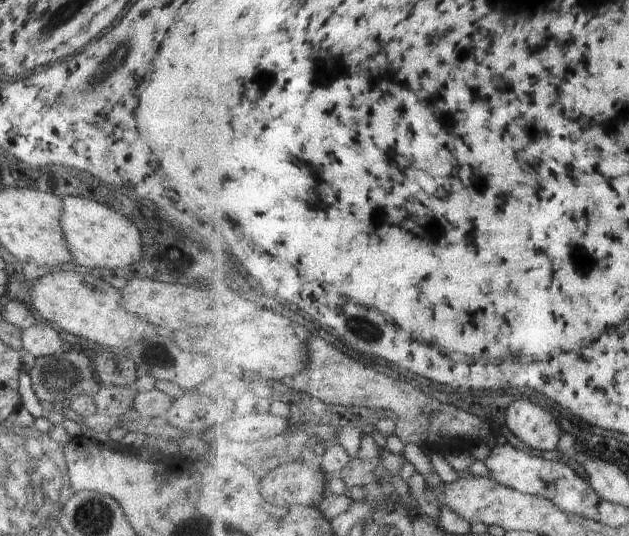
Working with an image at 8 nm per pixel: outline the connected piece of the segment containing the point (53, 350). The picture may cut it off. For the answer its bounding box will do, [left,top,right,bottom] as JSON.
[21,322,67,357]

